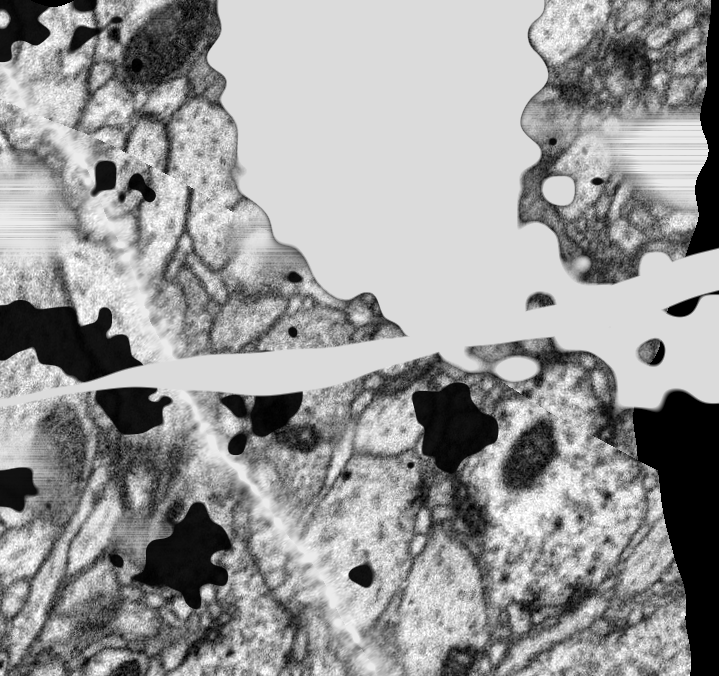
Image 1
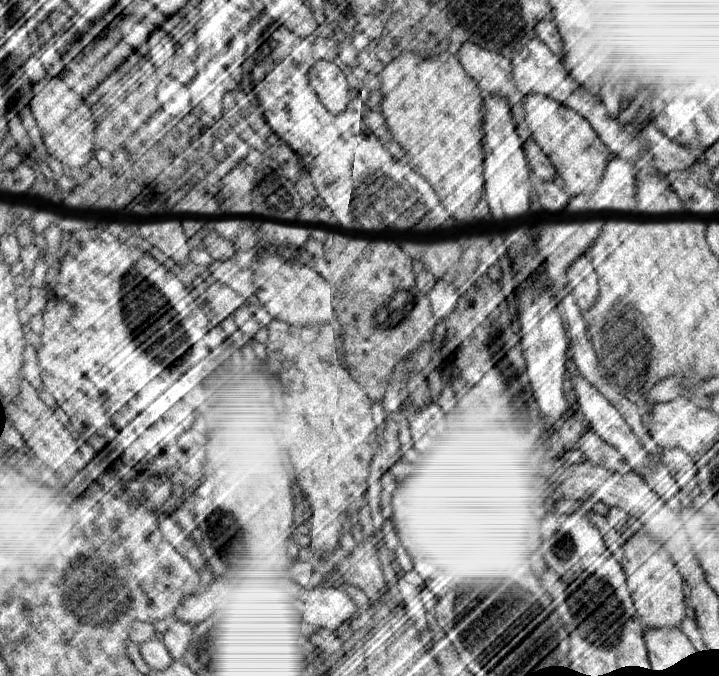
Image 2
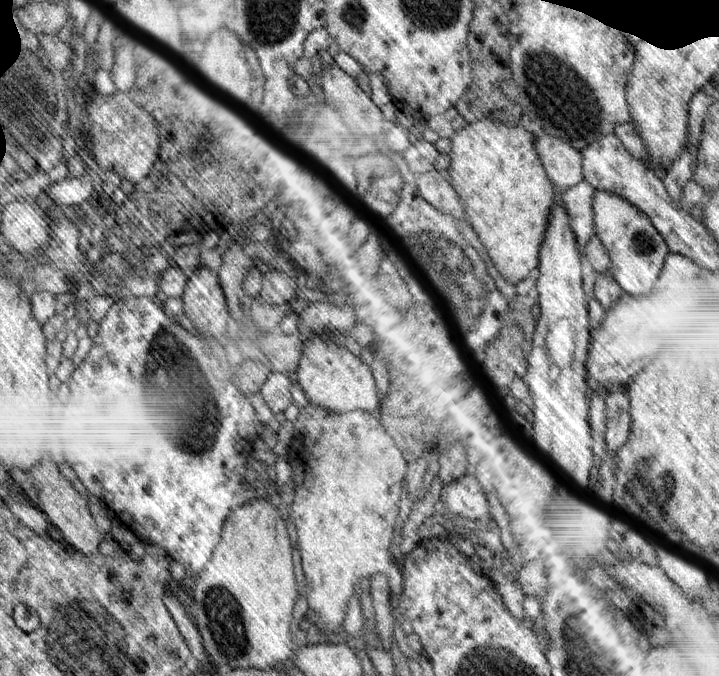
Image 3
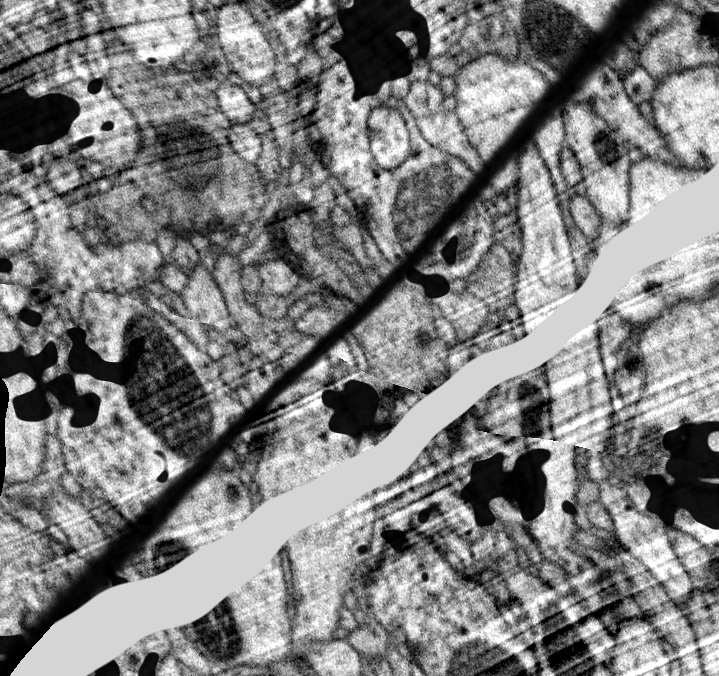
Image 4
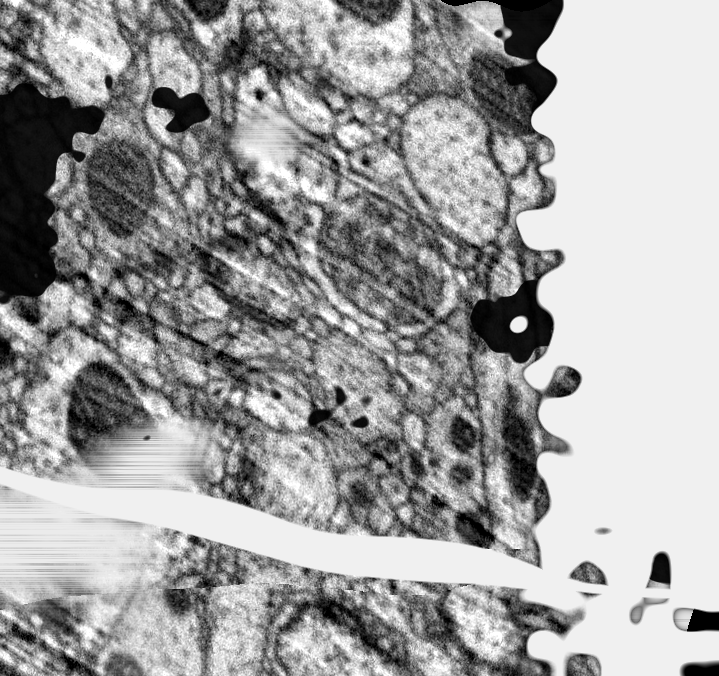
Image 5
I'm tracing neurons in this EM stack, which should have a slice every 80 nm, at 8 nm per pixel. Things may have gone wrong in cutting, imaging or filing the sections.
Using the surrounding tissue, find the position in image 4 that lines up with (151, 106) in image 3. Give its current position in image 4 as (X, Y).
(134, 102)

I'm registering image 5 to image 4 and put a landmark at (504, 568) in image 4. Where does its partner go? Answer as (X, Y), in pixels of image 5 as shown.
(421, 643)

